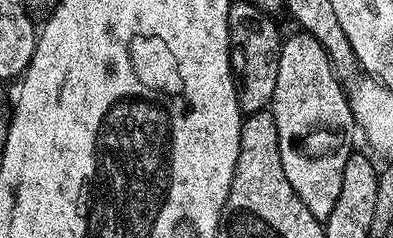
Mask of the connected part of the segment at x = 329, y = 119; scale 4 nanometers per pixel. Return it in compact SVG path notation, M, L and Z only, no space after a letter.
M296 30L292 37L285 39L280 45L278 58L278 86L274 86L274 98L270 105L274 122L278 126L278 146L282 154L282 170L286 170L286 178L290 178L290 186L294 186L294 194L302 198L306 210L314 214L321 222L330 218L334 205L338 203L338 193L342 190L342 170L346 170L346 158L354 151L352 132L357 131L354 114L348 104L348 92L345 85L334 74L330 58L309 32Z

